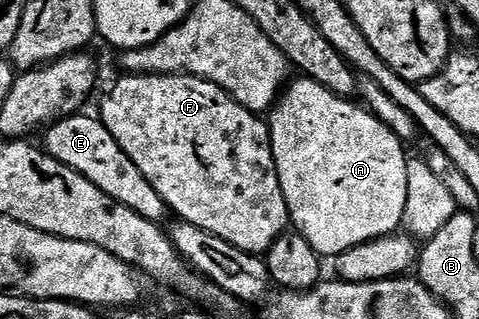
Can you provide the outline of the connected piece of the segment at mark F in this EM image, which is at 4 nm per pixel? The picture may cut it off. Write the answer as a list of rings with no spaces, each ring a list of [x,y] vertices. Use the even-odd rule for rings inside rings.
[[[128,73],[116,81],[116,86],[104,97],[98,112],[99,121],[104,124],[106,131],[114,135],[118,147],[130,155],[134,167],[142,171],[142,175],[152,186],[158,195],[162,195],[164,204],[179,220],[194,223],[194,227],[202,227],[202,231],[210,231],[210,235],[218,235],[218,239],[226,239],[234,247],[238,247],[247,253],[257,255],[267,254],[268,248],[282,236],[289,228],[290,218],[286,195],[282,195],[282,183],[278,179],[278,171],[274,163],[274,151],[272,150],[272,131],[269,122],[263,116],[252,113],[246,107],[242,107],[228,94],[218,83],[210,83],[201,77],[194,77],[190,73]]]

